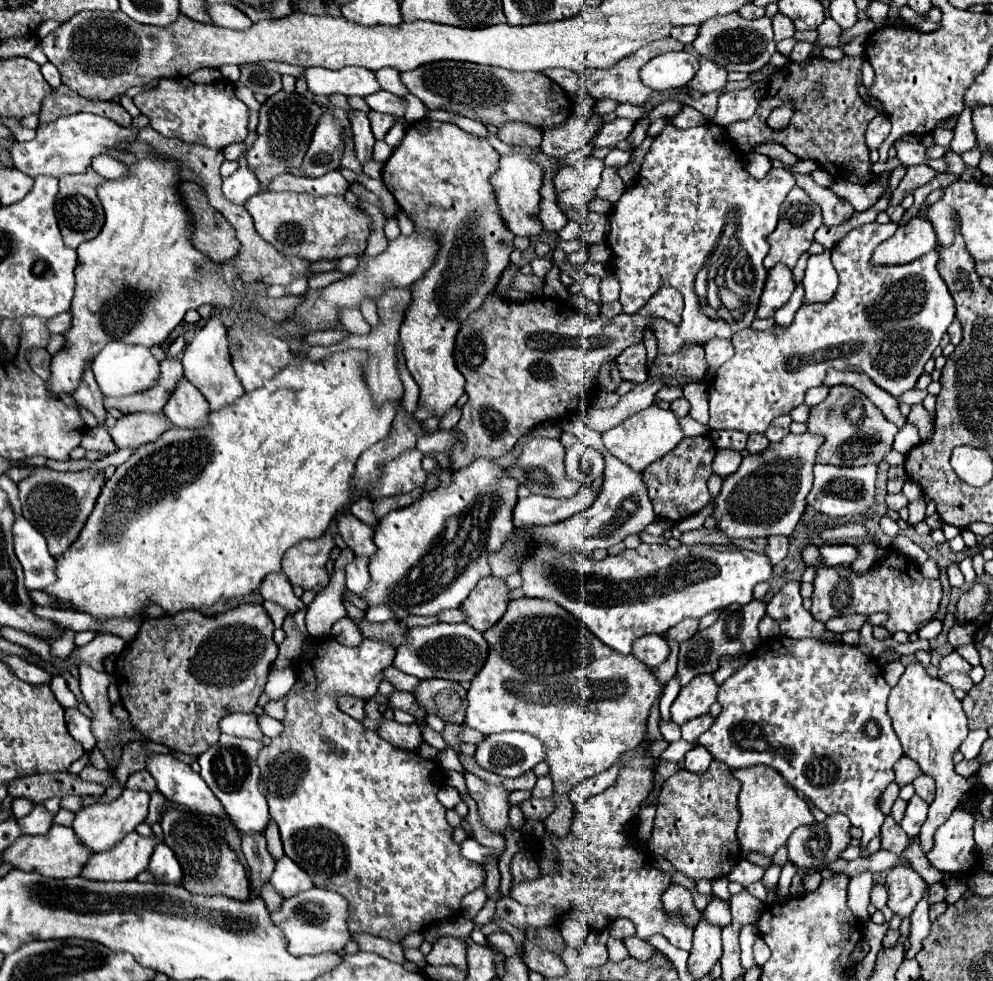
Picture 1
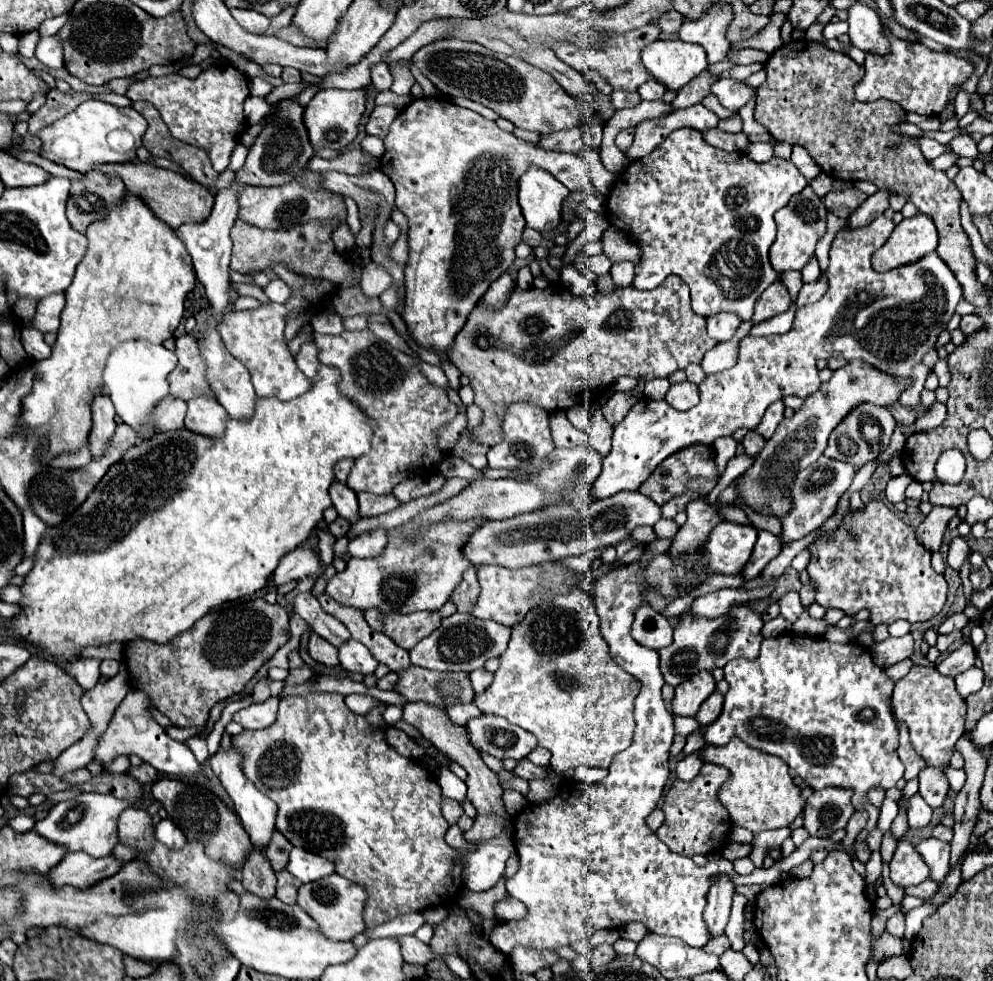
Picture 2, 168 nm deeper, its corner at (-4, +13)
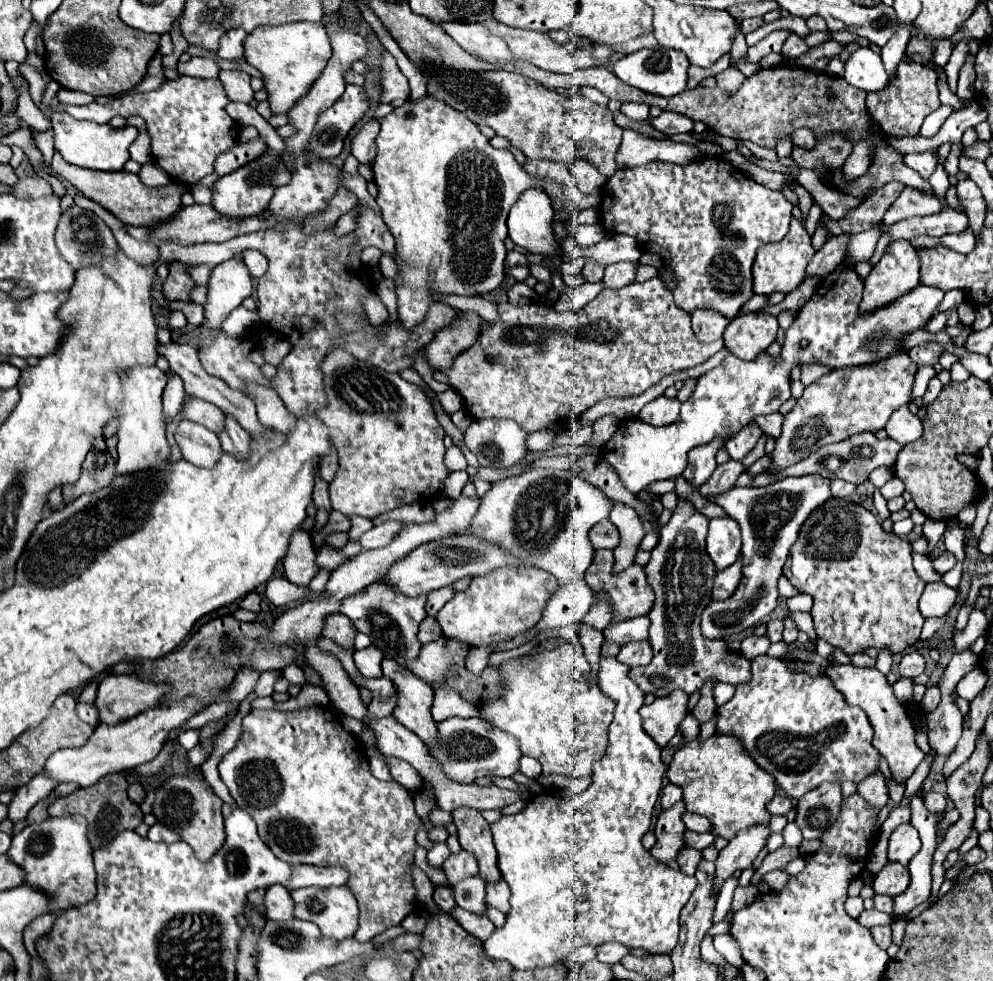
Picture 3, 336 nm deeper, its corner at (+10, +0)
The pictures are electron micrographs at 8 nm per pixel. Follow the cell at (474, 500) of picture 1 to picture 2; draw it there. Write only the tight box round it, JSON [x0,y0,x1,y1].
[326,521,482,615]

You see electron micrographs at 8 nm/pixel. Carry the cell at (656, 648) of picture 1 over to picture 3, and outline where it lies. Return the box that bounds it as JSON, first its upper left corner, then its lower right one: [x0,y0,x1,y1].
[618,640,652,666]

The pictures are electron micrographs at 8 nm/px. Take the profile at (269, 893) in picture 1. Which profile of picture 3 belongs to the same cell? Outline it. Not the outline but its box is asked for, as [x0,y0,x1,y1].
[264,884,294,920]

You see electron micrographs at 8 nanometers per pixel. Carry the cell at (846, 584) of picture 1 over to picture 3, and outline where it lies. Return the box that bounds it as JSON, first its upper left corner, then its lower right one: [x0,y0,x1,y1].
[784,498,926,656]

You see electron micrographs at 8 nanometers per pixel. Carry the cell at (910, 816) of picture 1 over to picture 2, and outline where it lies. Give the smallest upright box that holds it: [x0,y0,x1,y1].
[908,793,932,829]

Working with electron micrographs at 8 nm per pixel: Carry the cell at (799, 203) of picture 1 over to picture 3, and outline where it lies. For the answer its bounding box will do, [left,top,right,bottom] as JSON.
[752,218,814,294]

